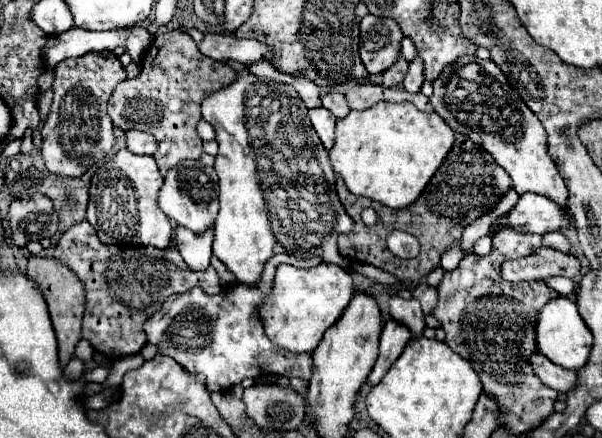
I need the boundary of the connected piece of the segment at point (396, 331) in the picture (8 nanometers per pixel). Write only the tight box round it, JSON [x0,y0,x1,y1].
[367,319,413,385]

